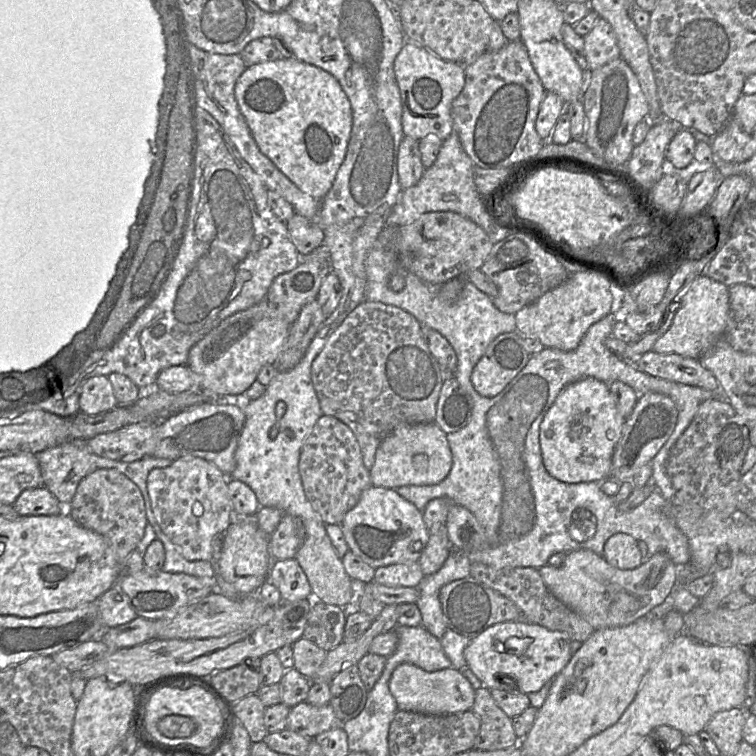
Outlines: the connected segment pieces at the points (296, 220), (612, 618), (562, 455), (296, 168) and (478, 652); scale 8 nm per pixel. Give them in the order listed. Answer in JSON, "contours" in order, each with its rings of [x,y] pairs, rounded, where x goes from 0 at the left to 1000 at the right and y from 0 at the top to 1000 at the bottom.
{"contours":[[[[390,282],[377,295],[397,340],[409,337],[427,323],[429,308],[417,292]]],[[[765,726],[750,731],[741,749],[720,747],[712,754],[726,782],[790,833],[828,828],[856,813],[896,774],[897,753],[878,729],[840,753],[821,754],[779,726]]],[[[771,500],[754,507],[739,520],[714,561],[713,585],[721,620],[734,634],[753,640],[796,638],[804,634],[812,594],[827,557],[828,553],[819,546],[803,507],[786,500]]],[[[390,75],[328,87],[311,112],[311,130],[344,200],[399,254],[426,266],[454,216],[466,173],[466,143],[447,106]]],[[[671,821],[653,825],[624,844],[615,857],[614,869],[618,884],[632,896],[639,909],[700,918],[713,914],[750,880],[757,869],[754,851],[755,845],[745,836],[701,823]]]]}

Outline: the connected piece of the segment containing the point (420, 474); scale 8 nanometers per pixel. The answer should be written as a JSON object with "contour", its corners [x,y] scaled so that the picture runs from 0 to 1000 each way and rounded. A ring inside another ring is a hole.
{"contour":[[[575,558],[529,561],[499,593],[489,620],[493,643],[522,647],[540,642],[574,642],[587,635],[598,618],[598,602],[591,574]]]}

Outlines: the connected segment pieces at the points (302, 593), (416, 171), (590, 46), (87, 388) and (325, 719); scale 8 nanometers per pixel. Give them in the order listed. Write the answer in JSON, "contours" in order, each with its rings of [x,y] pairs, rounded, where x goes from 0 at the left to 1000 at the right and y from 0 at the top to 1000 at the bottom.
{"contours":[[[[390,738],[365,741],[356,770],[370,783],[373,796],[390,796],[413,790],[409,769]]],[[[534,180],[526,200],[525,226],[532,251],[553,242],[562,222],[558,218],[554,187]]],[[[792,22],[779,44],[771,48],[774,74],[780,94],[819,75],[820,65],[808,33]]],[[[132,496],[115,503],[104,528],[106,545],[126,550],[157,536],[143,497]]],[[[403,927],[384,938],[378,964],[415,978],[419,972],[450,959],[437,931],[415,934]]]]}

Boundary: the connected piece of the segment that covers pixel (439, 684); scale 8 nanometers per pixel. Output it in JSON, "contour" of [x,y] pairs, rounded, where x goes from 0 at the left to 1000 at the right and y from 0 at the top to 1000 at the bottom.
{"contour":[[[540,877],[529,878],[520,886],[515,913],[524,926],[526,939],[567,946],[593,946],[624,939],[630,914],[615,893],[599,882],[565,889]]]}

